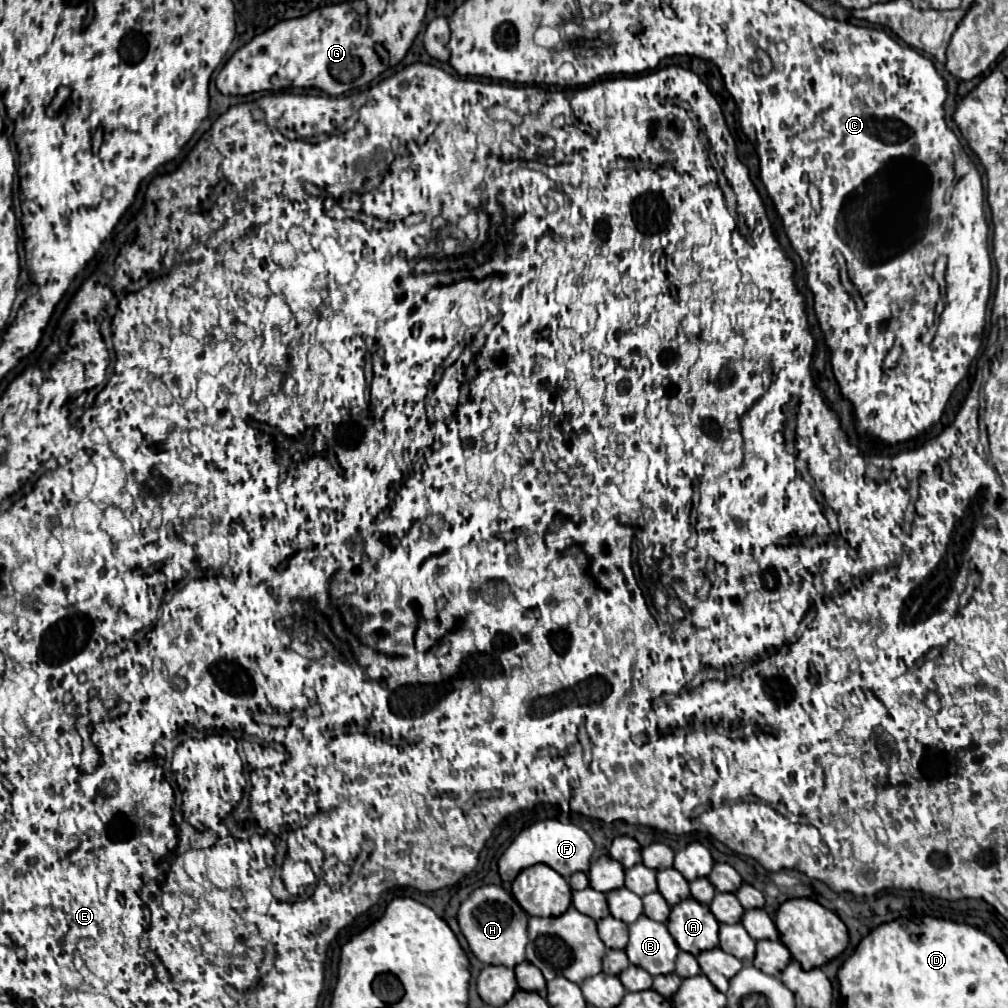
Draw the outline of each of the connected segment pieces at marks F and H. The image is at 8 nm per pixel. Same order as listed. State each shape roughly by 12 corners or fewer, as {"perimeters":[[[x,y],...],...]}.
{"perimeters":[[[558,820],[524,828],[498,860],[510,884],[548,864],[568,880],[588,872],[594,842]],[[494,884],[460,904],[458,924],[480,962],[526,960],[528,914]]]}

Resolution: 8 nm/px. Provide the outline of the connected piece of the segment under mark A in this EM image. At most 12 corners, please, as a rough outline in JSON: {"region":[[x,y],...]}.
{"region":[[694,898],[676,904],[666,926],[694,956],[718,946],[718,920]]}

